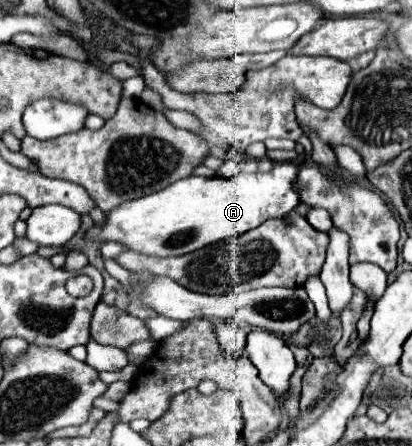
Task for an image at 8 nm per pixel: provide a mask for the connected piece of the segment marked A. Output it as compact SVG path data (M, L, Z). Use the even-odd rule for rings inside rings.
M275 163L267 173L239 173L233 179L225 177L185 177L165 187L163 191L125 201L111 213L107 213L105 225L95 225L89 231L89 239L119 241L121 245L155 257L185 255L205 245L237 237L255 229L267 219L287 215L299 205L299 193L295 189L299 165Z

